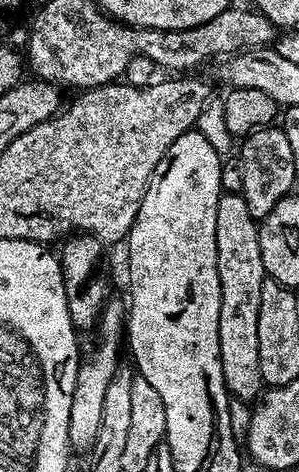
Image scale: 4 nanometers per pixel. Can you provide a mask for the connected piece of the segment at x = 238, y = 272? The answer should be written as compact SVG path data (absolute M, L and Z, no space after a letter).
M223 192L219 195L217 272L221 288L219 355L227 393L235 400L255 400L265 386L257 360L257 312L261 308L261 284L265 275L261 264L259 222L249 212L249 204L245 204L242 194Z

